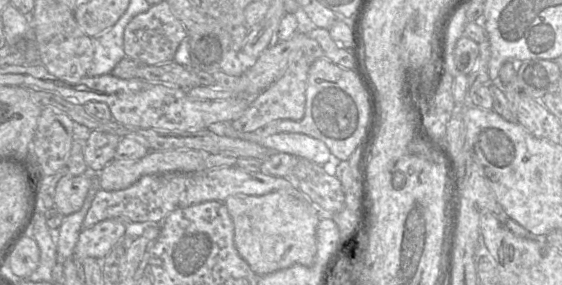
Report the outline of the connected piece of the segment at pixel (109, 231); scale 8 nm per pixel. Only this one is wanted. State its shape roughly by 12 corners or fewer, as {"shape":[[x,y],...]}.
{"shape":[[107,219],[82,229],[73,258],[104,258],[126,235]]}

